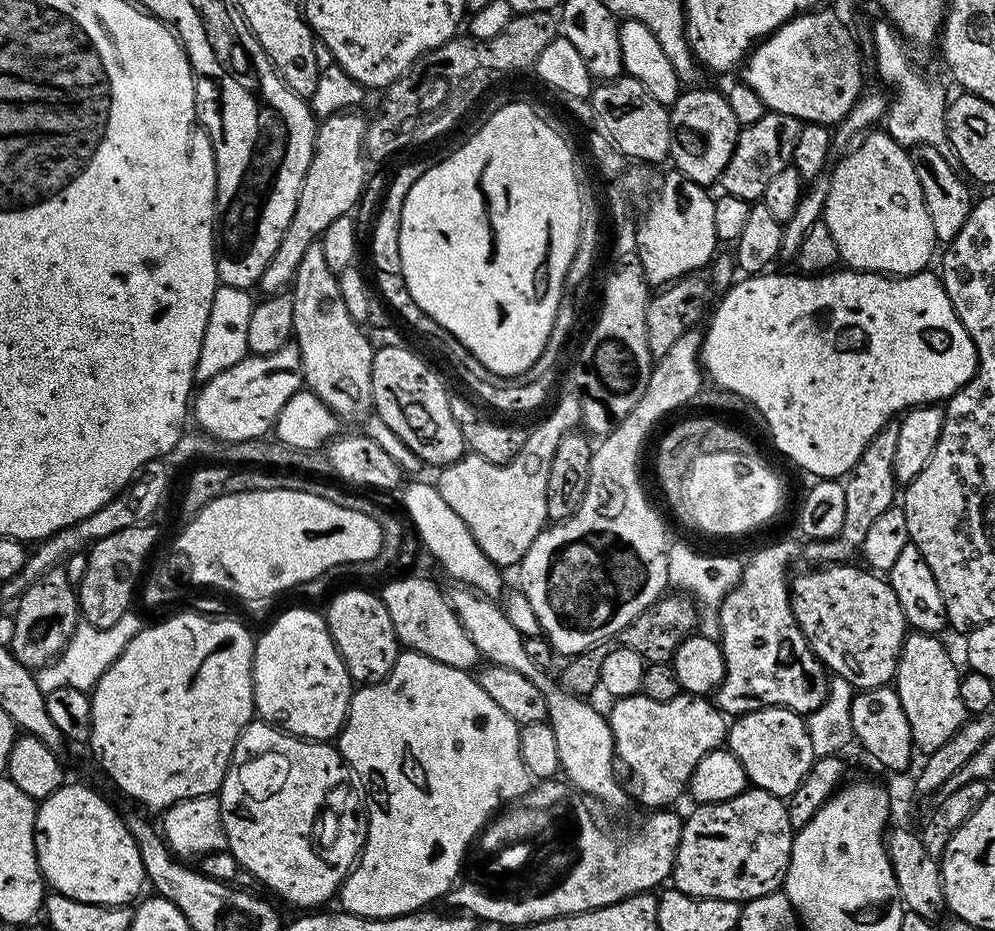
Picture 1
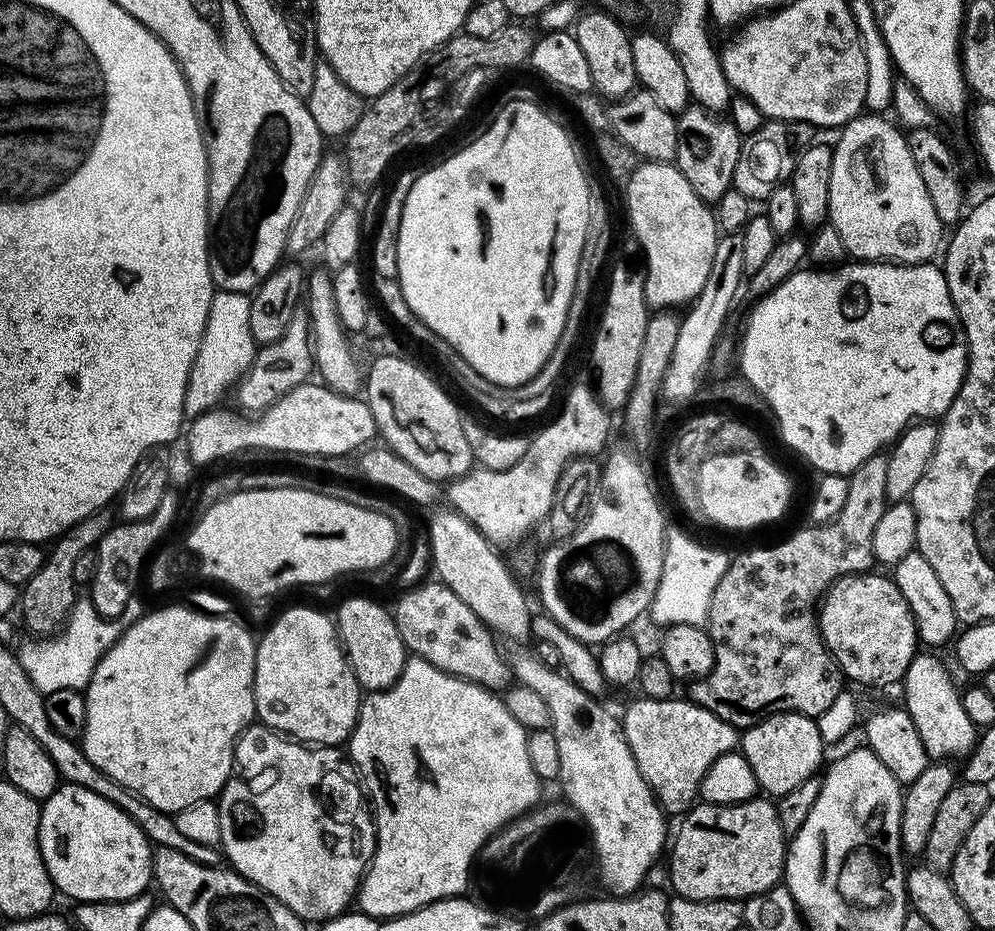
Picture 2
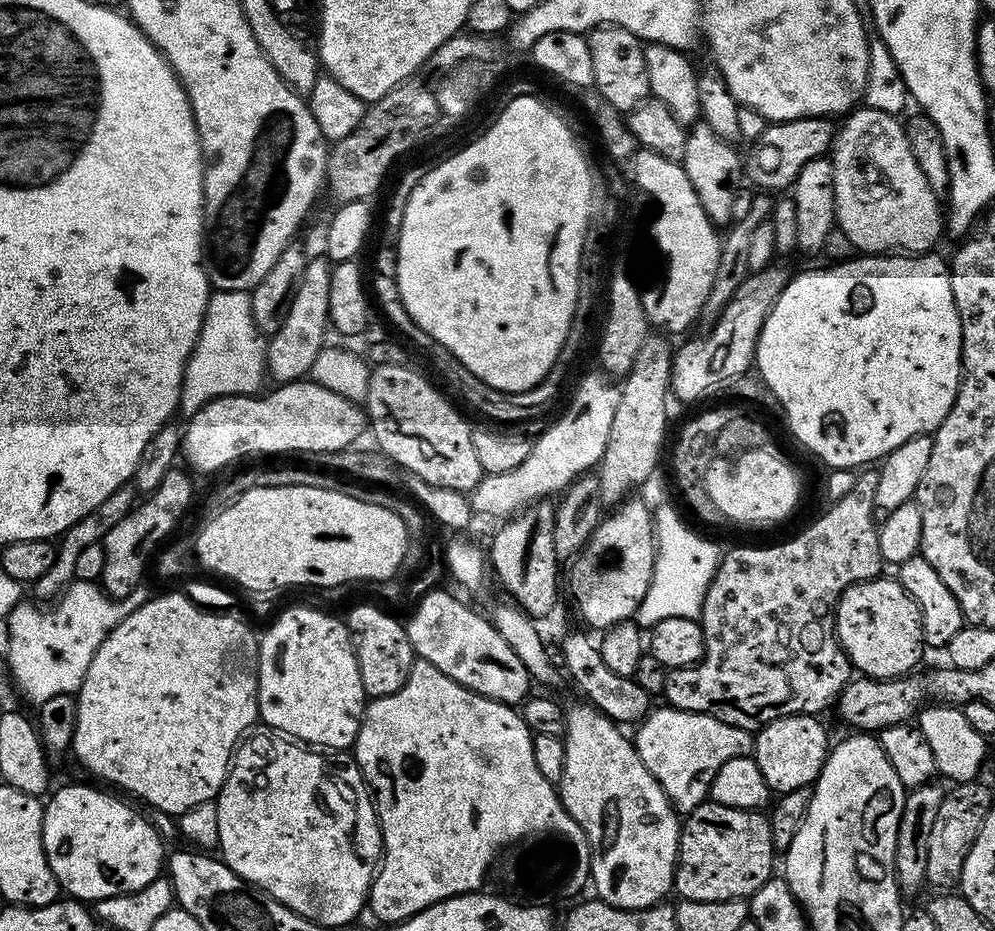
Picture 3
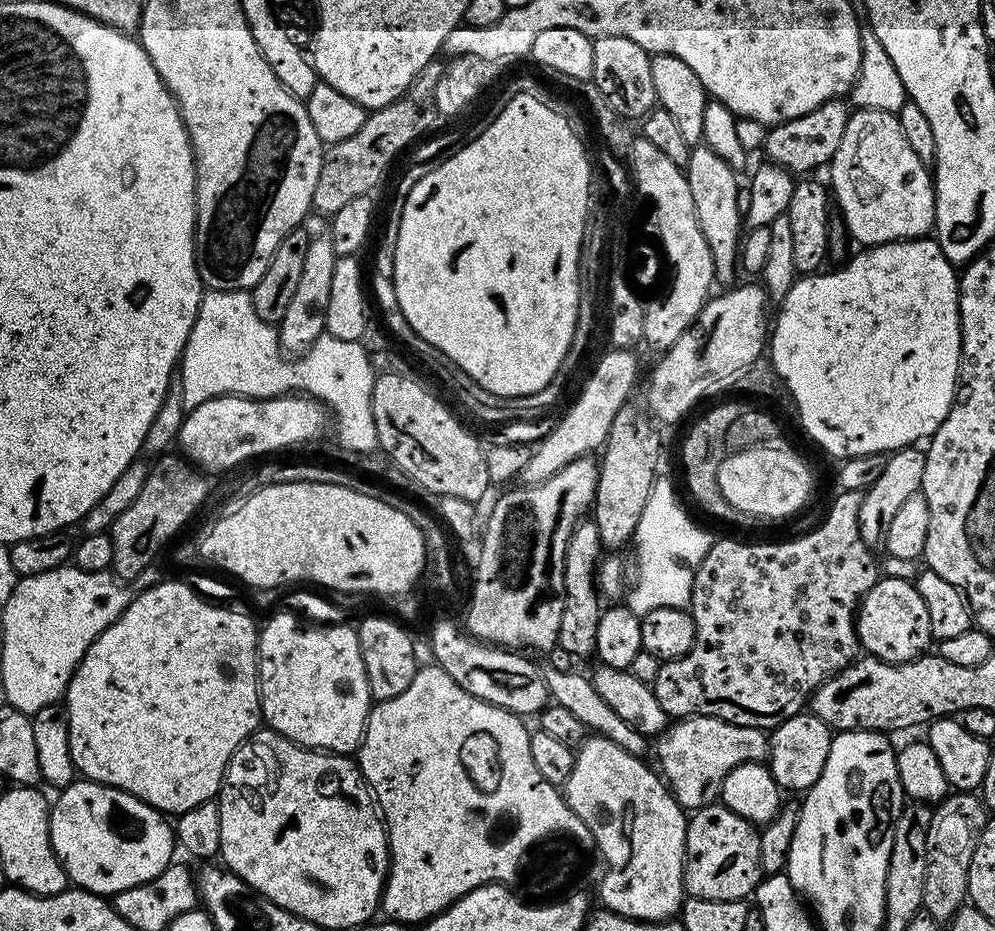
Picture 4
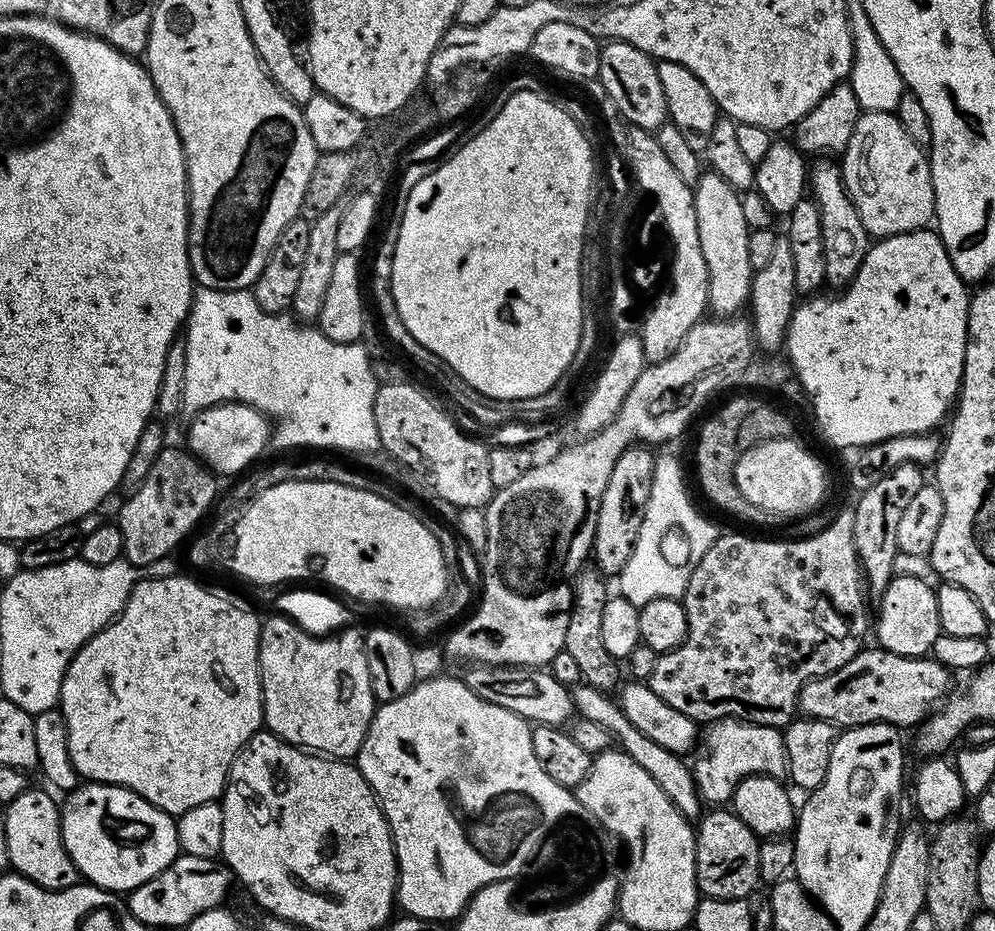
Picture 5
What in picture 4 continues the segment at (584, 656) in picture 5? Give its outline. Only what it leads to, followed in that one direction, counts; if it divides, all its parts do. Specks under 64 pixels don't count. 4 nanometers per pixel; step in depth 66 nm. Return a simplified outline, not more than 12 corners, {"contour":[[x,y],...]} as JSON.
{"contour":[[579,521],[564,558],[557,645],[574,658],[596,651],[602,545]]}

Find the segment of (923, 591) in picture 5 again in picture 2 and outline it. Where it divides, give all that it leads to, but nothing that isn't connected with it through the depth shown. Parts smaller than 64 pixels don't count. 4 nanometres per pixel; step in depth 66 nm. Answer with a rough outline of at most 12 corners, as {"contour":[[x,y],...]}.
{"contour":[[843,576],[818,605],[851,683],[899,685],[918,655],[895,579]]}

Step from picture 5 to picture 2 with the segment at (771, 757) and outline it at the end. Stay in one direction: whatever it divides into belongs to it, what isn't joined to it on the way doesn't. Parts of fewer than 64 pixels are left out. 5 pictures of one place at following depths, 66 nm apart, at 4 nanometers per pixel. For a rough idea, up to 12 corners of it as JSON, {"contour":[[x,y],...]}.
{"contour":[[687,698],[622,715],[642,778],[669,817],[697,803],[737,729]]}

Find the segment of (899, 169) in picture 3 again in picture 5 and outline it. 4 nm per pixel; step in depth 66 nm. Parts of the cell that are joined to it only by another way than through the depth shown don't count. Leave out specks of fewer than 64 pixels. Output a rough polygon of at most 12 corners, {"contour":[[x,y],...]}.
{"contour":[[864,112],[842,153],[869,237],[917,232],[928,156],[895,114]]}

